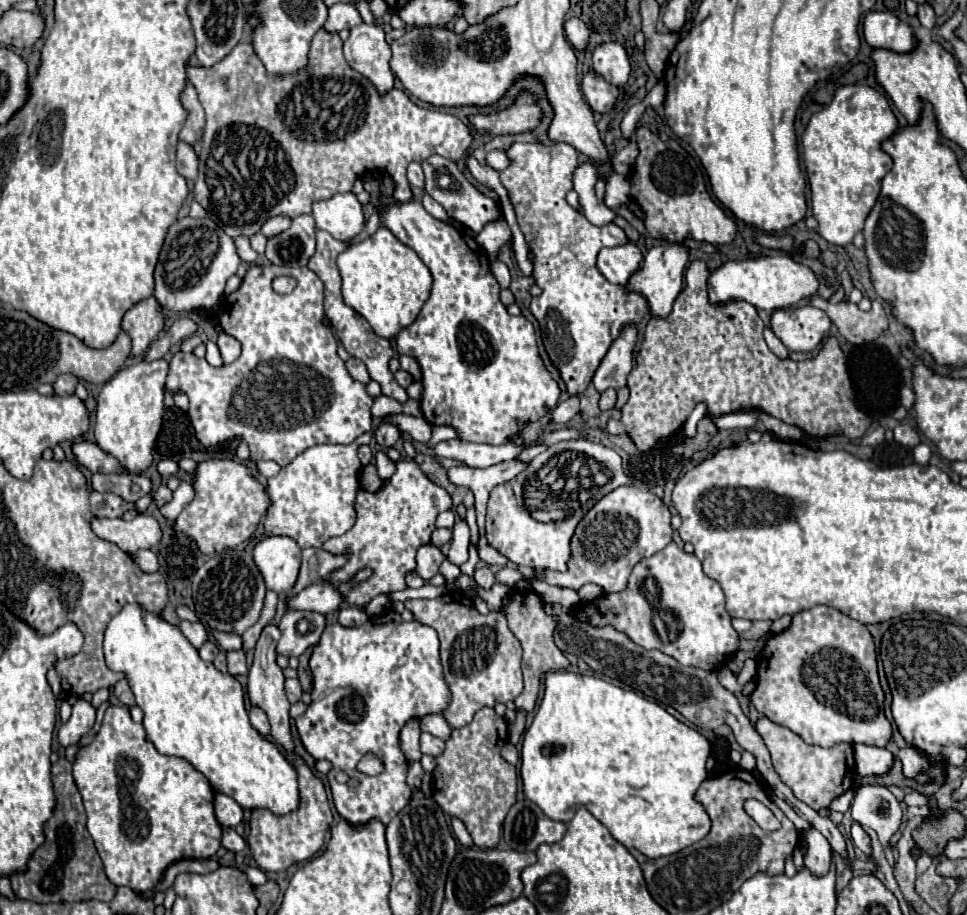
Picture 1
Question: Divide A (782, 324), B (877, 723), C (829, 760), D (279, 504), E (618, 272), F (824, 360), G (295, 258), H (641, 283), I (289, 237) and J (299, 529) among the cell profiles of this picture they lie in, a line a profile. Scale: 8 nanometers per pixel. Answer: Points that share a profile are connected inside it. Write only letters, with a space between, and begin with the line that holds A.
A
B
C
D J
E
F
G I
H

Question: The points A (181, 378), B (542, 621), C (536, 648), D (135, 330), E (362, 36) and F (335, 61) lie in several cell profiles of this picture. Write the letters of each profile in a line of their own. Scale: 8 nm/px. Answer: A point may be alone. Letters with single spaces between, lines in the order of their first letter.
A
B C
D
E
F

